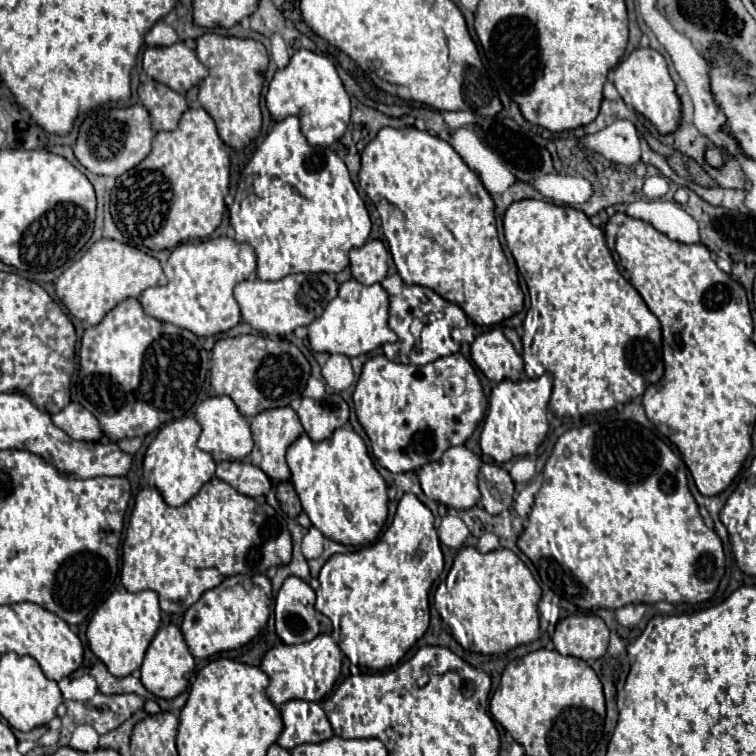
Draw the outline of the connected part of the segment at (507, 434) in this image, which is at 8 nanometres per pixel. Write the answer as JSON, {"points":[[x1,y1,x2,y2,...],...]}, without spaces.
{"points":[[544,374,536,380,504,380,490,396,488,414,480,434,480,448,484,454,494,458,498,464,508,462,516,456,534,454,540,442,548,434,548,400,552,394,552,374]]}

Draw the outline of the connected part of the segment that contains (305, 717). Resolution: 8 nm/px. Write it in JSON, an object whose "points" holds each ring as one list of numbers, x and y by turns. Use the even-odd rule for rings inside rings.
{"points":[[290,700,280,706,284,730,278,738,278,744,286,750,306,742,324,742,334,736,332,726,326,718,326,712,318,702]]}

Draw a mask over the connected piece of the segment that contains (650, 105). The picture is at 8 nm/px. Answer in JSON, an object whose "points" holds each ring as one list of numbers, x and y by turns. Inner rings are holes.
{"points":[[636,48,628,58,624,58,614,68,614,86,620,92,626,106,632,106,638,114,648,118,660,134,676,132,680,118,682,118,682,104,676,94,676,86,668,74,666,60,660,52,652,48]]}

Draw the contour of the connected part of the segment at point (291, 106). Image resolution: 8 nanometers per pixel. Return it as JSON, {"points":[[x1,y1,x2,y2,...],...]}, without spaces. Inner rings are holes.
{"points":[[298,50,290,58,290,64,274,74,268,86,266,106,276,122,292,114,302,114,302,128,310,146,330,146,342,138,350,122,350,96,342,86,336,66,310,50]]}

